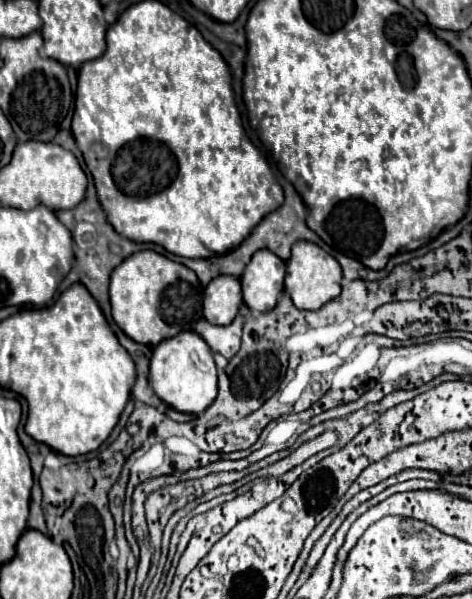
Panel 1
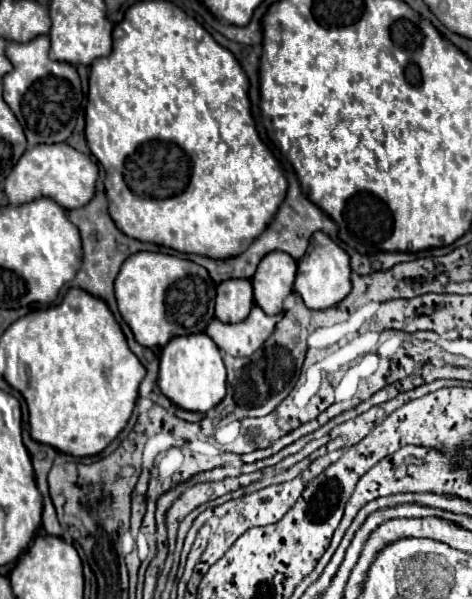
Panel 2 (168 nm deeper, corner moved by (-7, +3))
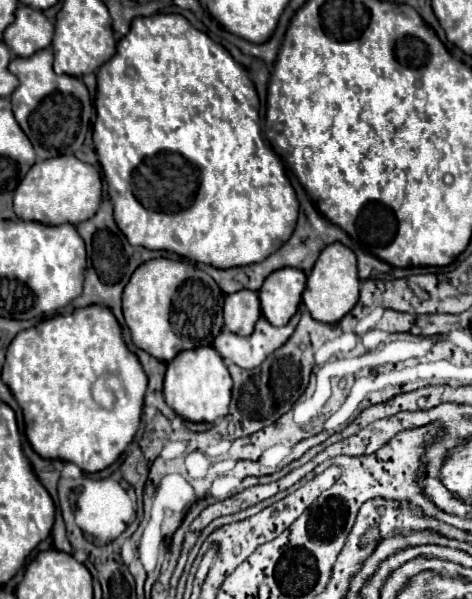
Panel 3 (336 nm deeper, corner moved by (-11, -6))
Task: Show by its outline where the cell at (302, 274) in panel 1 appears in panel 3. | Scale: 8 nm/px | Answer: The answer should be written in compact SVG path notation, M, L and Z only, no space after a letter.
M340 242L330 244L328 248L324 248L320 260L316 262L316 266L308 276L306 290L302 294L306 308L318 322L338 322L356 306L358 296L360 296L360 278L356 270L356 254Z

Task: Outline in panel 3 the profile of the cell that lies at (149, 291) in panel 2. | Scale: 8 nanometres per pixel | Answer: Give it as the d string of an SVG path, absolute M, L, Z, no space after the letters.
M154 258L136 268L124 288L122 306L134 346L162 362L170 362L182 350L212 346L224 326L224 292L204 270L182 260Z

